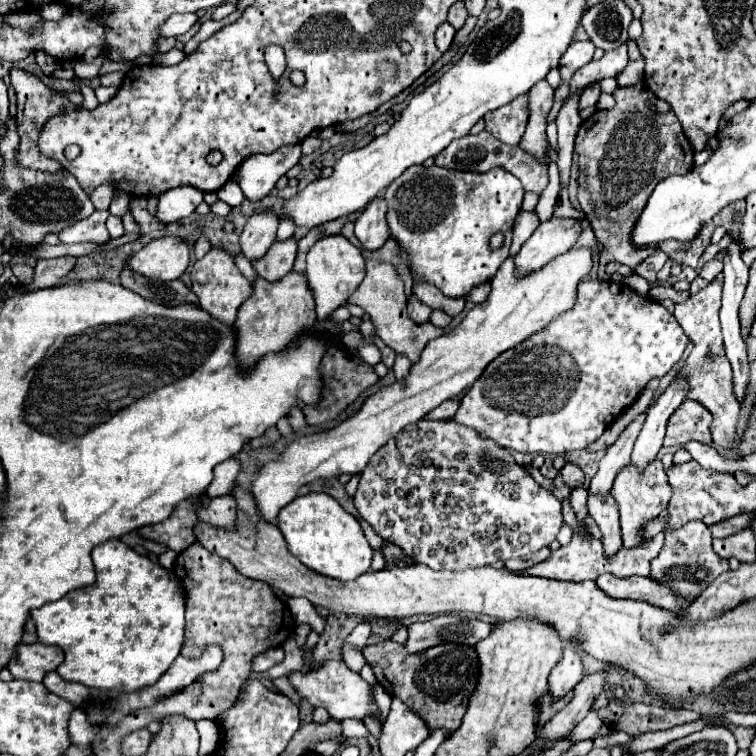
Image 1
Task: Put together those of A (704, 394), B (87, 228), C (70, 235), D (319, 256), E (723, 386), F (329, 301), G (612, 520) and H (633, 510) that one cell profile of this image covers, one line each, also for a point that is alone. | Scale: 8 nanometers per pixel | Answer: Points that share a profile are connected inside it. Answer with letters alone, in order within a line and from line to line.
A E
B C
D F
G
H

